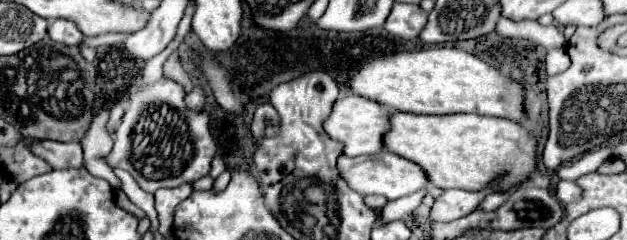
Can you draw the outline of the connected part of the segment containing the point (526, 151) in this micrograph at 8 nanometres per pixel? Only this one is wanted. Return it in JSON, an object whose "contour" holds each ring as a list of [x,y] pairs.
{"contour":[[[392,112],[388,118],[388,124],[390,128],[382,138],[384,150],[418,164],[426,172],[428,182],[442,190],[448,190],[448,188],[482,190],[490,186],[490,182],[494,182],[498,174],[504,176],[502,188],[514,188],[522,184],[528,178],[528,174],[534,170],[536,142],[532,134],[524,126],[508,118],[494,118],[494,116],[480,116],[480,114],[420,116],[420,114],[410,114],[410,112]]]}

